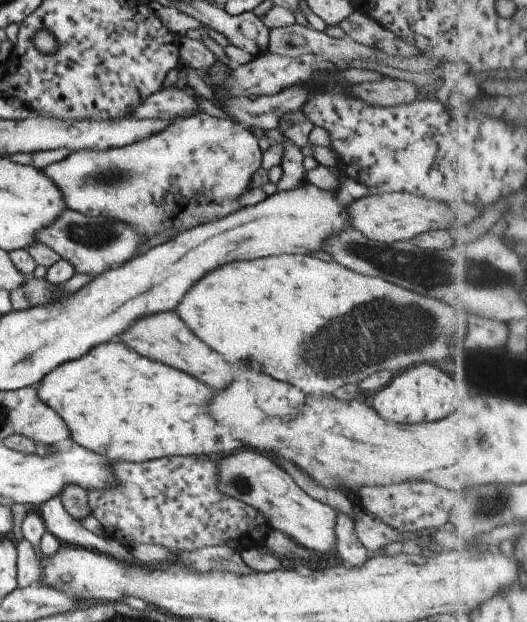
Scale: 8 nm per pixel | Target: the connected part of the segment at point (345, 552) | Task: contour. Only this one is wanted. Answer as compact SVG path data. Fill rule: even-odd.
M336 510L334 516L334 554L342 560L340 564L346 569L360 567L370 557L366 549L358 543L354 529L352 529L353 525L354 523L348 519L348 515Z

